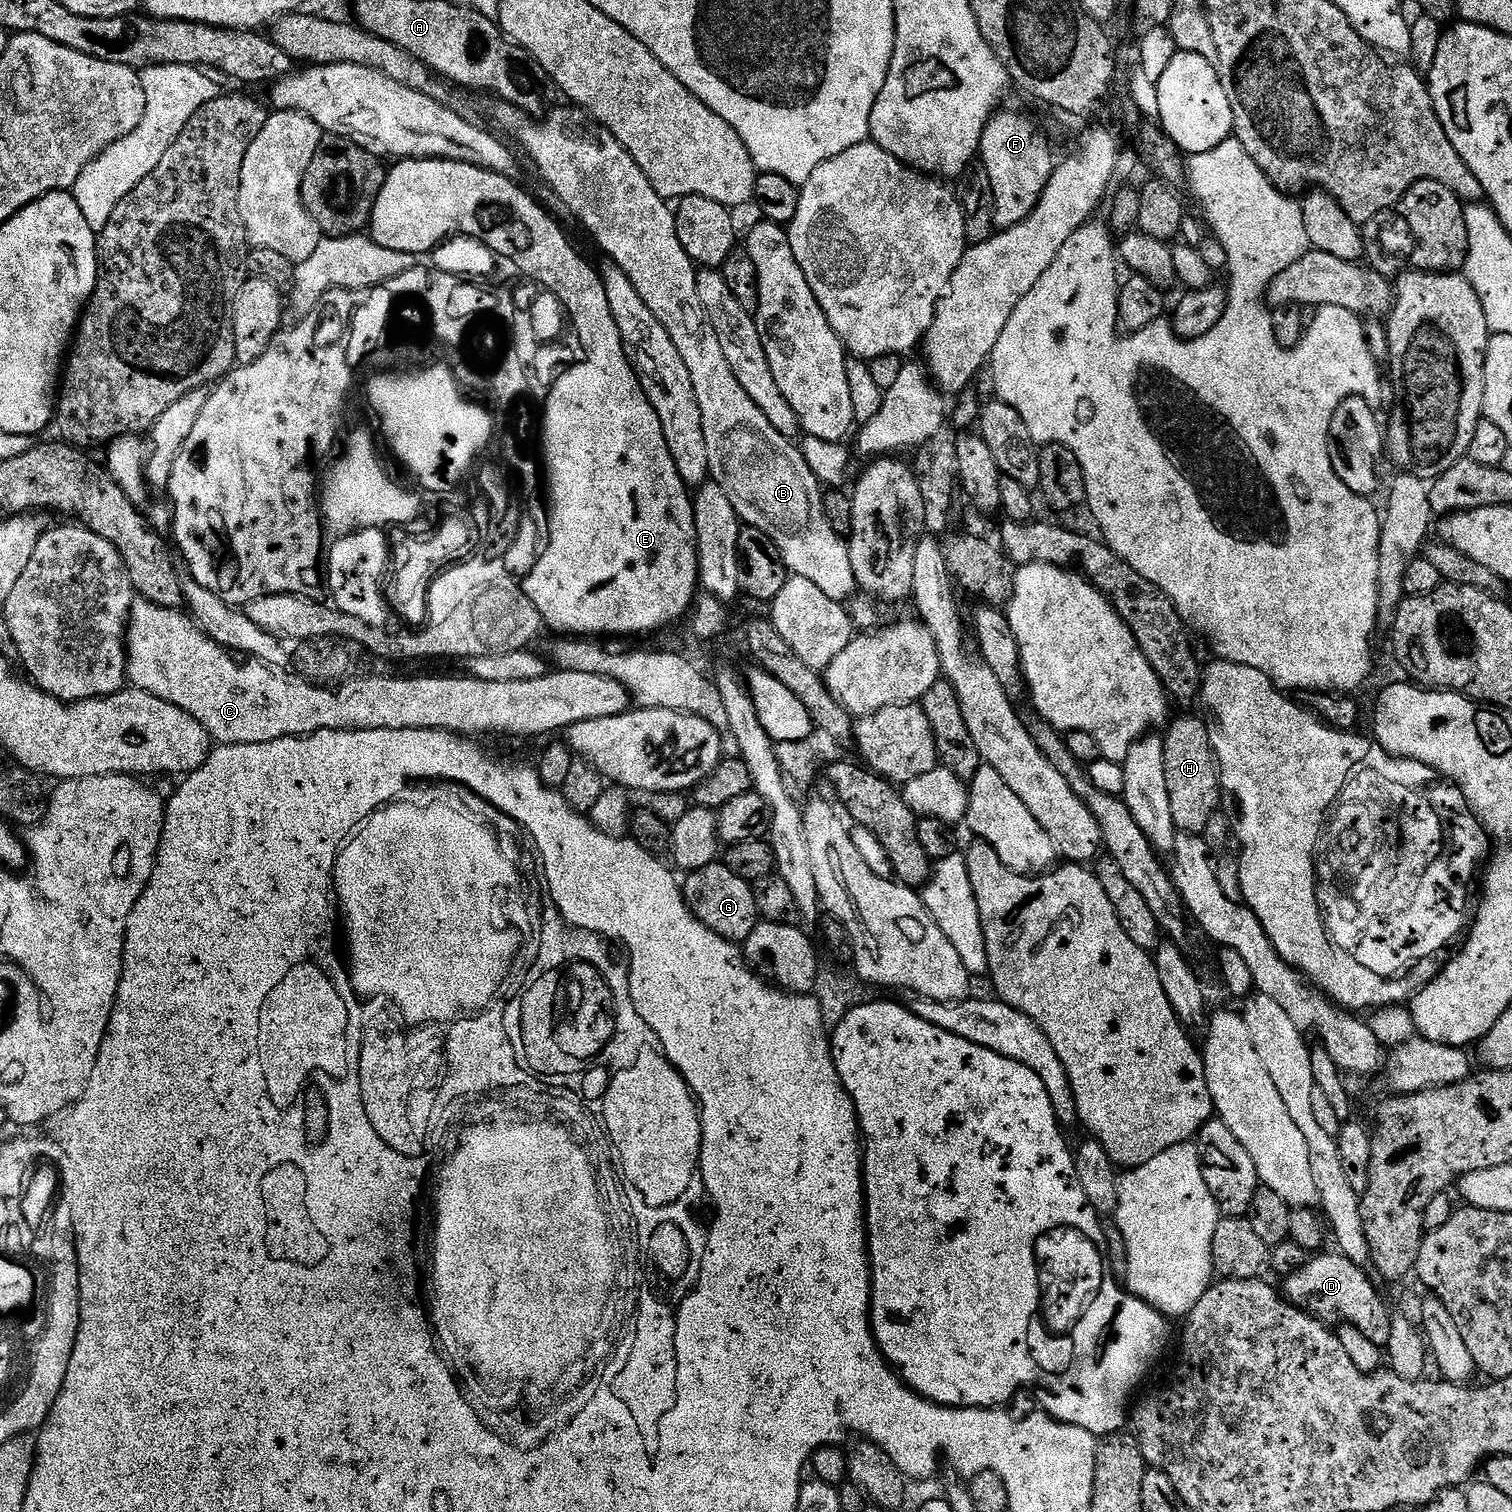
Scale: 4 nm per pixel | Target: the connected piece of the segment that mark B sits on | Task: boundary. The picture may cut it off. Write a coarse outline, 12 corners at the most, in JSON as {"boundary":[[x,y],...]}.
{"boundary":[[495,106],[678,346],[711,479],[791,575],[858,592],[803,451],[754,406],[698,268],[583,108]]}

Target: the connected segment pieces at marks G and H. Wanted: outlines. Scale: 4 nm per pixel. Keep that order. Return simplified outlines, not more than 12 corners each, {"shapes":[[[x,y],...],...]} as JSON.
{"shapes":[[[715,862],[683,877],[684,900],[723,940],[762,917],[752,884]],[[1173,719],[1164,736],[1177,829],[1205,831],[1221,807],[1208,728]]]}

